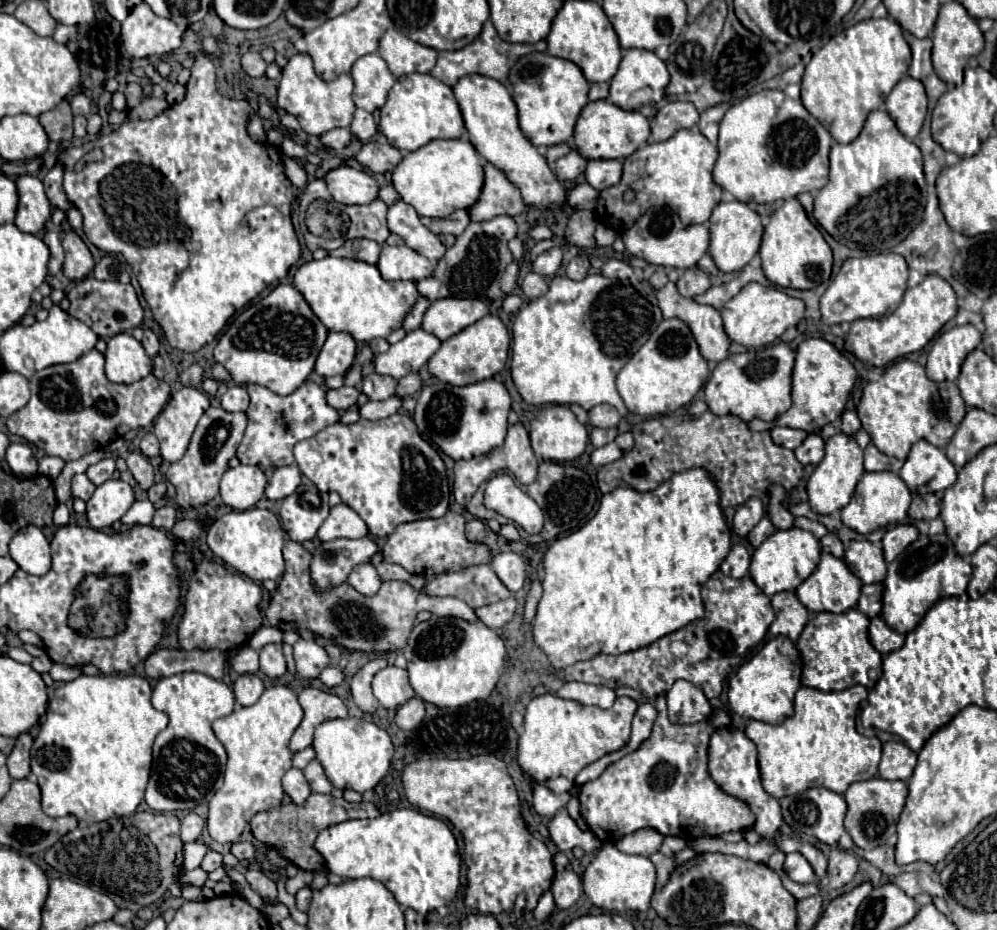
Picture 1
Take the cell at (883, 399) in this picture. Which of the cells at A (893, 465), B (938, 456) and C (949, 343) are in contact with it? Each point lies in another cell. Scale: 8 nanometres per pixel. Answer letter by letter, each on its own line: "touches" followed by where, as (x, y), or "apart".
A: touches (885, 453)
B: touches (925, 441)
C: touches (936, 381)

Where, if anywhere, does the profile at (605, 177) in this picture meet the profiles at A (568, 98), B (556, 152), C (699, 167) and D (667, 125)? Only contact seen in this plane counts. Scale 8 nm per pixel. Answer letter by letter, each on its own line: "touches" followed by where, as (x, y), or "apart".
A: apart
B: apart
C: touches (619, 180)
D: apart

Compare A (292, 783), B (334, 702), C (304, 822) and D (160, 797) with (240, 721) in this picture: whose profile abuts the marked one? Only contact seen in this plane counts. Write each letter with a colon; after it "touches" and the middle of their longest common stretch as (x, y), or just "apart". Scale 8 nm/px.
A: touches (282, 777)
B: touches (299, 722)
C: touches (262, 811)
D: touches (225, 752)

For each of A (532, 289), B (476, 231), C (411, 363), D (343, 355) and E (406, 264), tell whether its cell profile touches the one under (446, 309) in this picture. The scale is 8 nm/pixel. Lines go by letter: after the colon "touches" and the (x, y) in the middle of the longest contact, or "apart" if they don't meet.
A: apart
B: touches (462, 298)
C: touches (430, 333)
D: apart
E: apart

